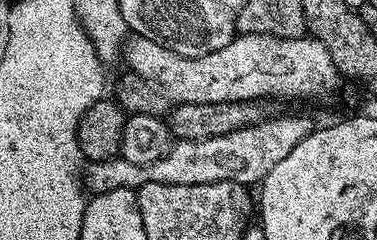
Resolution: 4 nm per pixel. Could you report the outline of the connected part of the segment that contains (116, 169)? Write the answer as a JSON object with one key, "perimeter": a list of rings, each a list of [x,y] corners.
{"perimeter":[[[288,114],[284,118],[267,116],[248,128],[240,128],[222,136],[200,140],[178,140],[170,151],[152,164],[132,164],[122,157],[90,162],[84,170],[84,186],[91,195],[103,194],[116,188],[137,188],[149,182],[160,184],[212,184],[213,182],[239,182],[247,188],[261,183],[263,178],[316,129],[316,122]]]}

